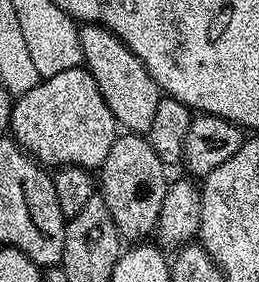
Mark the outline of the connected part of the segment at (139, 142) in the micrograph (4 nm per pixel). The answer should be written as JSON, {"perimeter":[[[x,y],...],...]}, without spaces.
{"perimeter":[[[117,133],[106,160],[98,167],[98,194],[106,208],[110,208],[110,216],[114,216],[114,224],[125,243],[139,243],[155,231],[162,212],[162,200],[166,200],[168,174],[158,152],[154,152],[145,135]]]}

